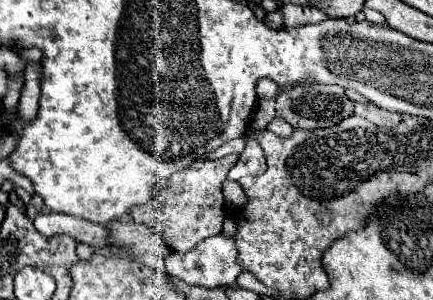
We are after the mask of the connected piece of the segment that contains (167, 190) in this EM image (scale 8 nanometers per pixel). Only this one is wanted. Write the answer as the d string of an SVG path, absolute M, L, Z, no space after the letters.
M233 153L233 155L225 155L221 159L197 159L195 163L191 163L191 167L187 167L187 171L181 171L181 173L175 173L171 175L171 179L167 181L167 187L159 187L155 191L155 197L151 203L141 203L139 207L131 207L131 217L135 223L145 223L157 231L161 231L163 239L167 241L167 245L173 249L173 251L189 251L193 249L199 241L211 237L211 235L217 235L221 233L221 225L223 225L223 193L221 193L221 183L223 179L227 177L229 169L237 163L239 155Z

